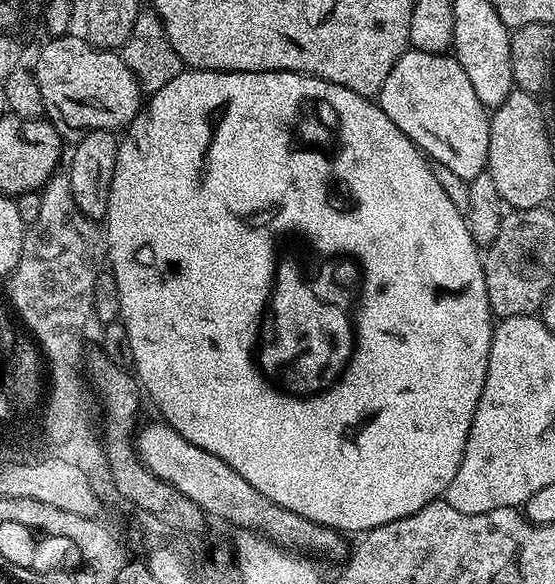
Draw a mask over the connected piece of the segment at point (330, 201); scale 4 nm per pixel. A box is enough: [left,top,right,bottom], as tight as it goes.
[104,69,495,532]

